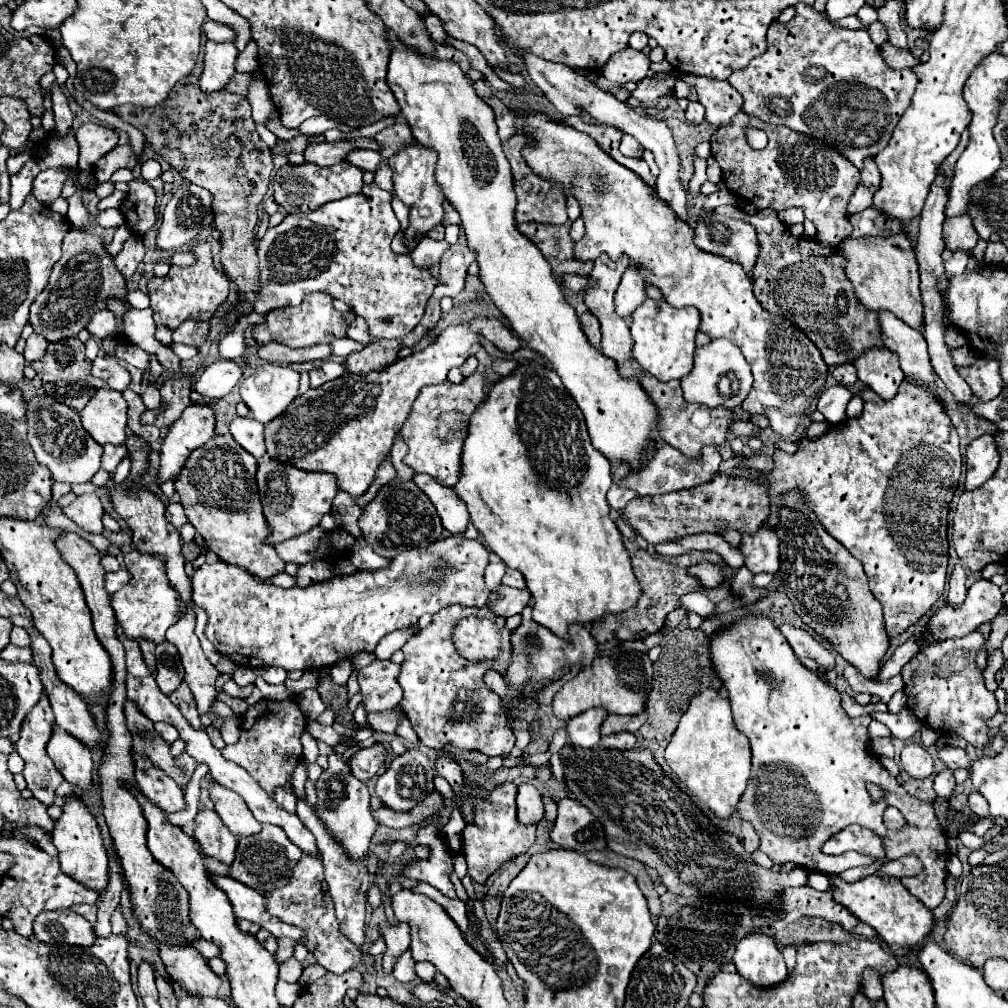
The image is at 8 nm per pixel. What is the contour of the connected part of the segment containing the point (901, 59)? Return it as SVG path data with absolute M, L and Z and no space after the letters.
M884 42L884 46L880 46L880 56L884 58L886 64L890 64L890 68L896 68L896 70L912 68L918 64L916 56L912 56L908 50L900 50L892 46L890 42Z

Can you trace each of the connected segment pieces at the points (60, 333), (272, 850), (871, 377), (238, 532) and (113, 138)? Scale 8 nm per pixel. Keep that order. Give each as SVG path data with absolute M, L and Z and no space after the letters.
M70 230L62 242L62 258L52 266L48 286L40 292L40 296L30 306L30 324L34 326L34 332L42 334L48 342L58 342L60 338L76 336L98 310L104 310L106 298L116 296L116 298L124 300L126 292L128 292L126 282L124 282L120 270L116 268L114 258L106 252L104 238L98 234L92 234L92 232L84 232L84 230Z
M264 824L258 834L240 838L238 850L236 850L236 860L230 866L230 876L260 892L274 890L276 886L284 886L284 882L288 882L288 874L292 874L292 870L300 858L302 858L302 850L288 840L288 836L284 834L282 828Z
M872 348L866 350L856 362L858 378L872 388L882 400L892 400L898 392L900 382L904 380L904 372L900 370L896 352L888 348Z
M230 434L214 436L204 446L196 448L176 476L174 486L188 522L202 534L206 548L216 552L220 560L240 566L242 570L266 580L284 570L284 562L276 558L276 550L264 544L268 524L264 522L260 496L256 488L258 462L246 450L236 446Z
M86 122L76 130L76 142L80 146L78 170L92 170L98 158L108 154L118 144L118 134L112 128L104 128L94 122Z

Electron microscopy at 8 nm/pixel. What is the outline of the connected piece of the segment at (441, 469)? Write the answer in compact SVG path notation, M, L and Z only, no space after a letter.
M474 372L472 376L464 378L462 384L442 382L440 386L424 386L412 406L408 420L400 430L400 436L408 444L404 464L414 472L430 474L442 486L452 488L456 484L456 478L460 478L460 450L464 446L464 438L468 436L468 422L484 396L486 390L482 372Z

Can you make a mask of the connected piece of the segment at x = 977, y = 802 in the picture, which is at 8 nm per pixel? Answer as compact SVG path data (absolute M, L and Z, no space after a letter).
M972 792L972 794L968 796L968 806L970 806L970 810L972 810L976 816L980 816L980 818L988 816L988 802L986 802L986 798L984 798L982 794Z

